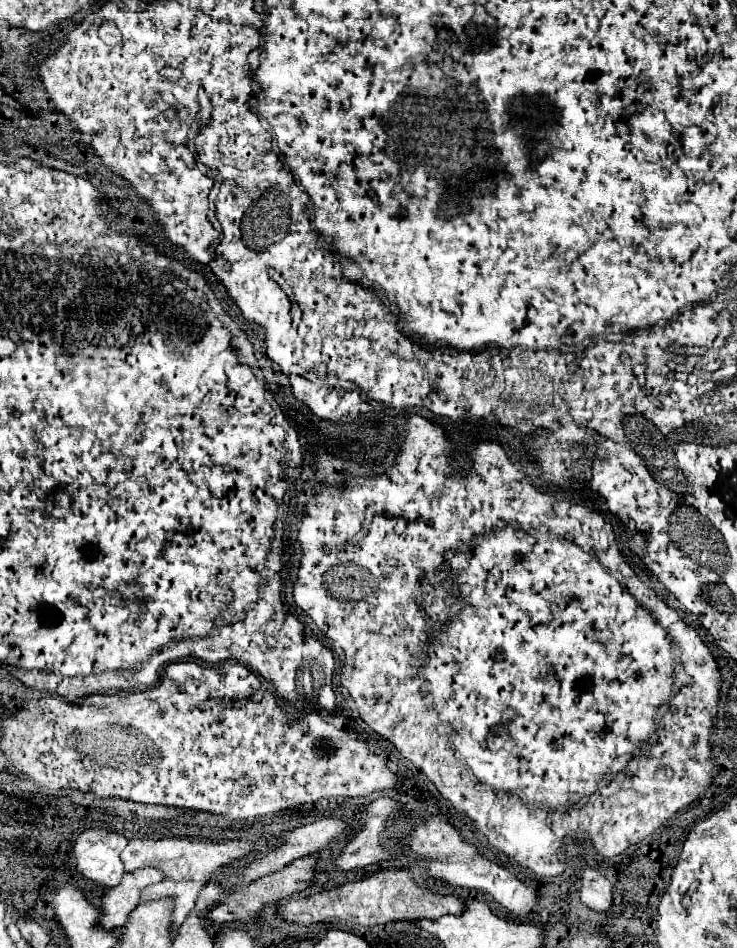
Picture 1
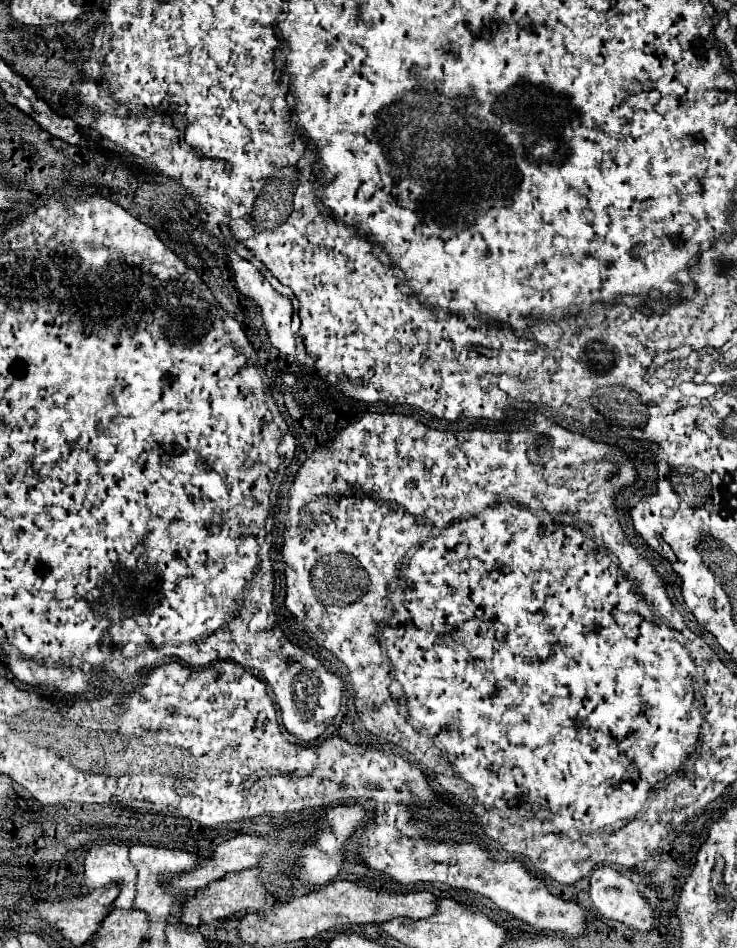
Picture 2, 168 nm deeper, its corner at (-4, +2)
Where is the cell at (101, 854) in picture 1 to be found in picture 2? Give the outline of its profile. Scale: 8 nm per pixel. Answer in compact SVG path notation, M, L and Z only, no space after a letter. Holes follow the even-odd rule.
M110 842L90 848L84 860L84 884L90 890L106 884L118 884L120 896L114 900L110 910L132 910L136 896L136 868L128 860L128 846Z

